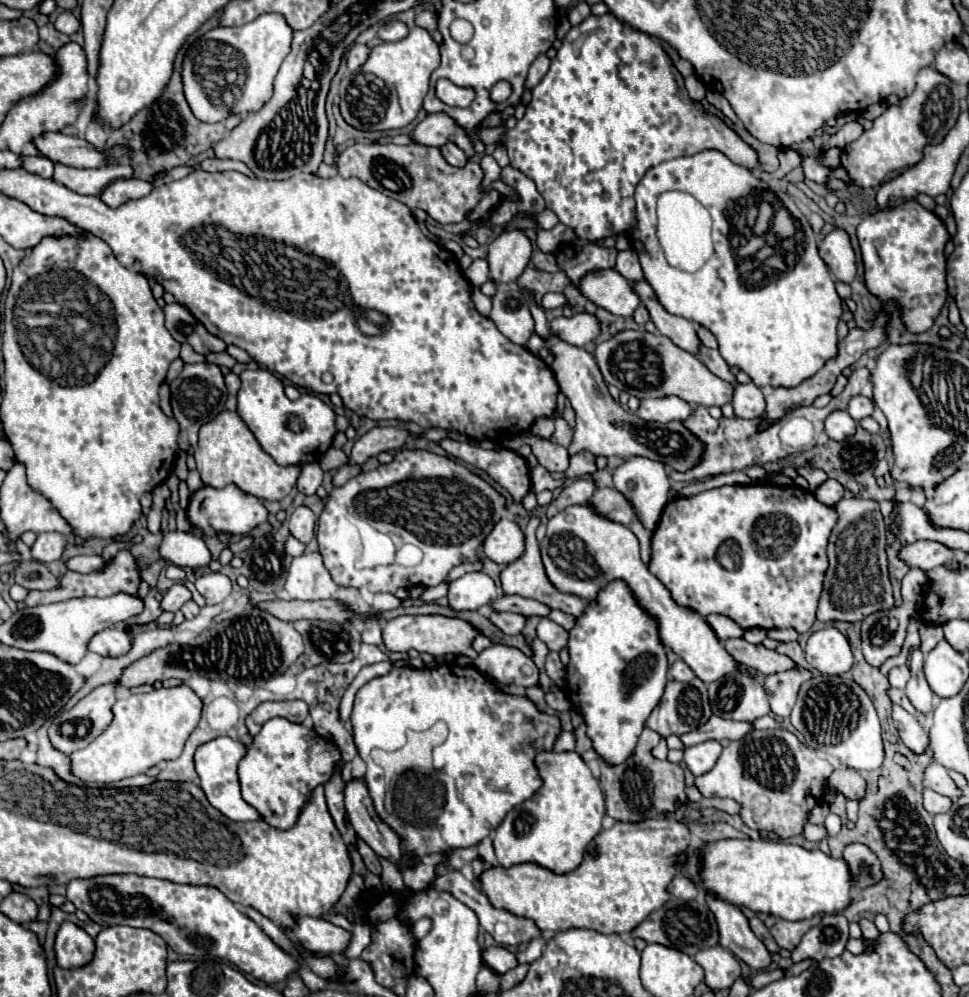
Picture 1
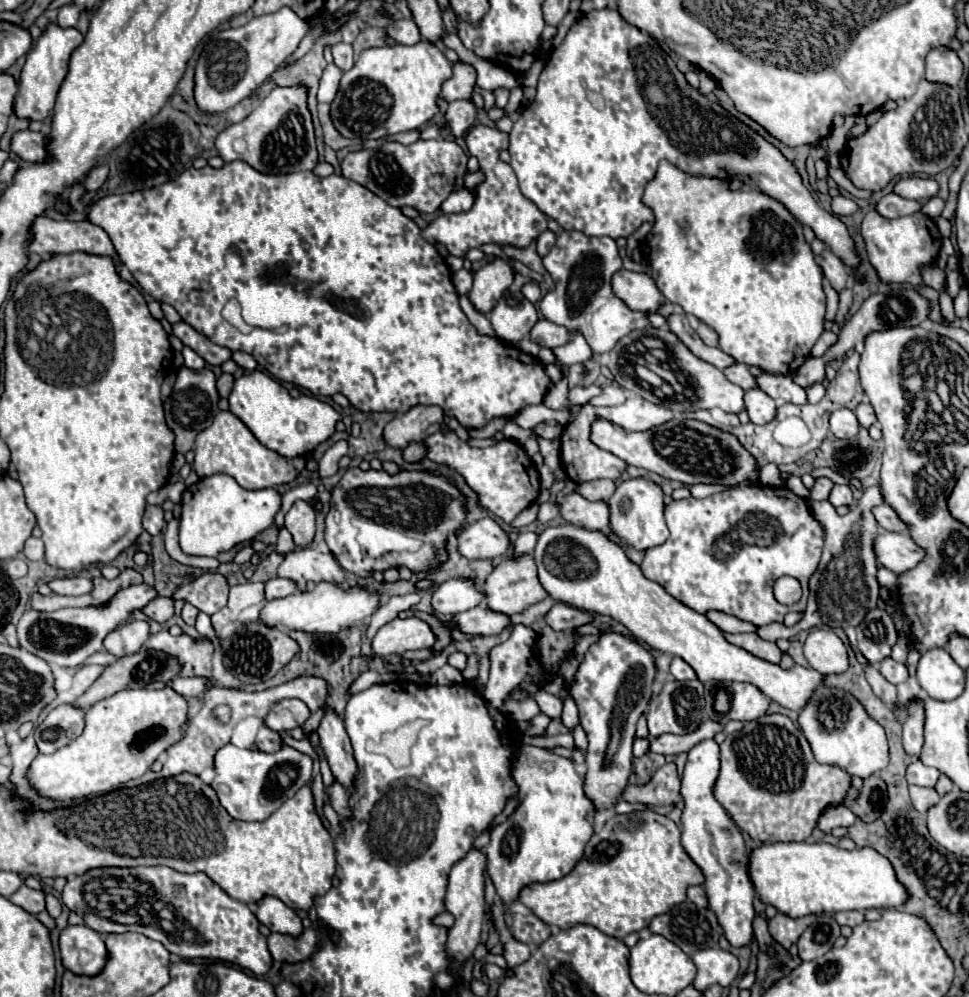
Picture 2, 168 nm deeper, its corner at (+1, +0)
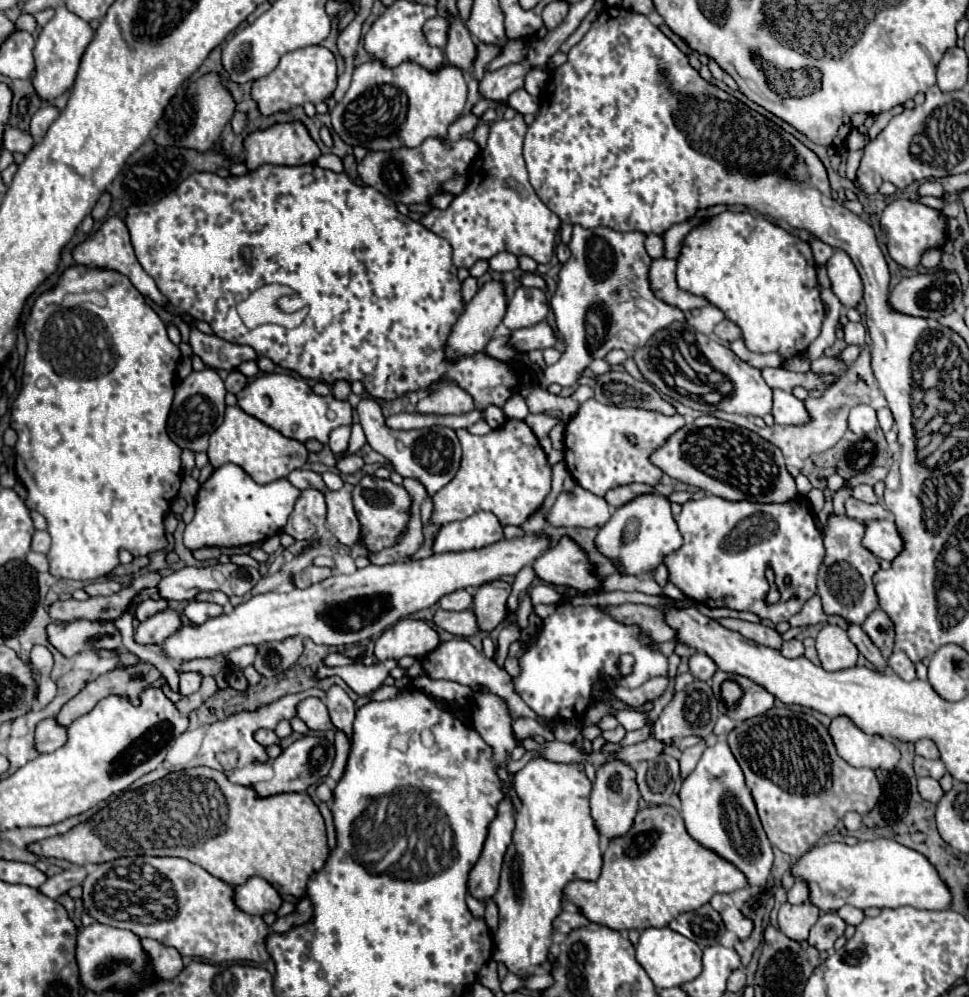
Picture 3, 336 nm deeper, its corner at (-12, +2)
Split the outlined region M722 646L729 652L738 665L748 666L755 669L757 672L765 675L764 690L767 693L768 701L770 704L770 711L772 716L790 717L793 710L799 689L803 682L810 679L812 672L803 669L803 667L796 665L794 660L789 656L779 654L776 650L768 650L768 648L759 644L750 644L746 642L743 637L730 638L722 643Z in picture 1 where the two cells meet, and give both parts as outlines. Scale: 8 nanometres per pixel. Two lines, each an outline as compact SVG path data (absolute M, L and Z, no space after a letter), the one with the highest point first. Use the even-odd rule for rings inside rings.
M743 637L725 640L722 646L738 665L743 664L743 666L753 668L765 677L796 668L796 662L789 656L779 654L776 650L768 650L761 643L750 644Z
M796 665L793 670L765 677L764 690L767 693L772 716L790 717L801 684L810 679L811 674L812 672Z

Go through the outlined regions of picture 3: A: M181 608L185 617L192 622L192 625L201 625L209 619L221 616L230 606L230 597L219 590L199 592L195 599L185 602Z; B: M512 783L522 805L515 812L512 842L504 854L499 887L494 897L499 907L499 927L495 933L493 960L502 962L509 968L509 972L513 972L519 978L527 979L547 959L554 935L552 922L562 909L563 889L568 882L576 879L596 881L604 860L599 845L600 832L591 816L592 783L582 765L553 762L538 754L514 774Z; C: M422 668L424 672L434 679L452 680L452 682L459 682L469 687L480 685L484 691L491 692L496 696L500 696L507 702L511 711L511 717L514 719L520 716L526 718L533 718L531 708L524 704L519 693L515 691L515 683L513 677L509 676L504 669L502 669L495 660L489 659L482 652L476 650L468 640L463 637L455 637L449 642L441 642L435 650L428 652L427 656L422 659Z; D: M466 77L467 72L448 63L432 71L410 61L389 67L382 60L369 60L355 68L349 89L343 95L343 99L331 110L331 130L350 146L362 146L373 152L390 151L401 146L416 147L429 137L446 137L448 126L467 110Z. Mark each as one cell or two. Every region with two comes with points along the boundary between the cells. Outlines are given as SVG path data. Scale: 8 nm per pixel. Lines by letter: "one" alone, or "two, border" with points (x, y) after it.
A: two, border (195, 599), (217, 603), (226, 608)
B: one
C: one
D: one

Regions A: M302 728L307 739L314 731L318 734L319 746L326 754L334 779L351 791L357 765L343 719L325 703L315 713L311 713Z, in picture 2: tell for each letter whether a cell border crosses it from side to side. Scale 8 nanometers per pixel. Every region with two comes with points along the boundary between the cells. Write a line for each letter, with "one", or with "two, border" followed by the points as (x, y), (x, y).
A: two, border (321, 707), (323, 715), (315, 730)

